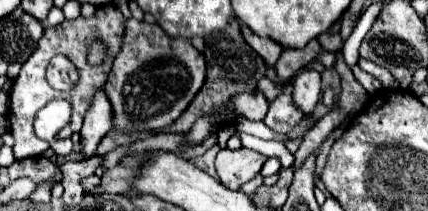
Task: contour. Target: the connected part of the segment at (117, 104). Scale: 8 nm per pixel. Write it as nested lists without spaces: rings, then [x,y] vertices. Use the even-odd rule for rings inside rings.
[[[128,19],[122,49],[114,59],[114,67],[104,87],[110,107],[114,107],[112,129],[130,135],[142,131],[160,131],[172,125],[190,105],[198,93],[198,87],[202,87],[204,77],[204,57],[190,41],[170,39],[160,25]]]

